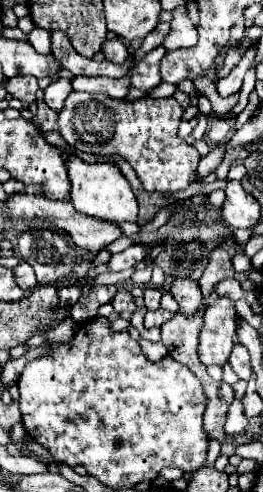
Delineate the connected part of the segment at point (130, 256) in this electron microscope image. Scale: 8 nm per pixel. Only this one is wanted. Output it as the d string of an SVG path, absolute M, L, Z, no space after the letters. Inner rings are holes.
M135 243L135 245L127 247L125 251L121 251L121 253L113 255L113 257L111 257L111 261L109 261L111 271L123 271L123 269L133 267L137 261L141 261L141 259L143 259L145 251L147 251L147 247L145 247L145 245Z

